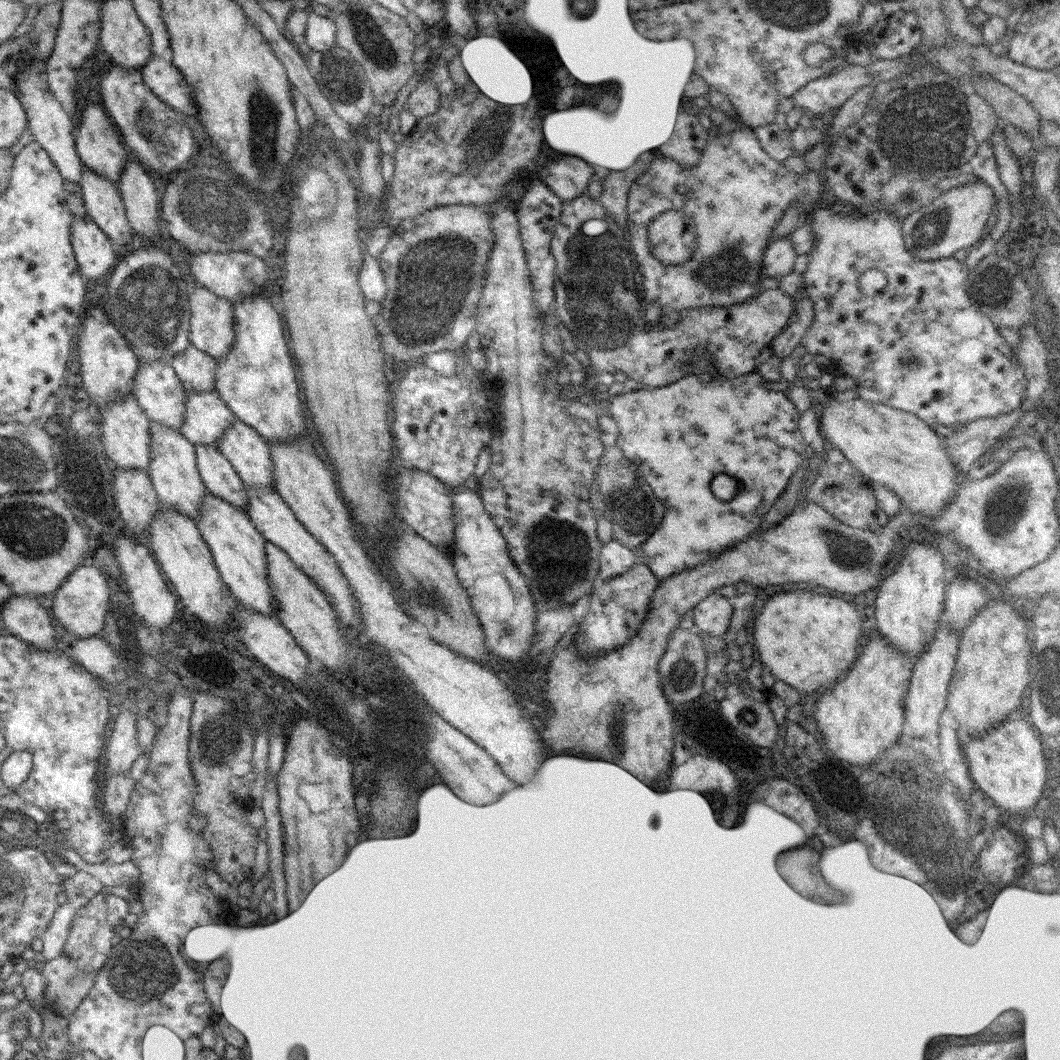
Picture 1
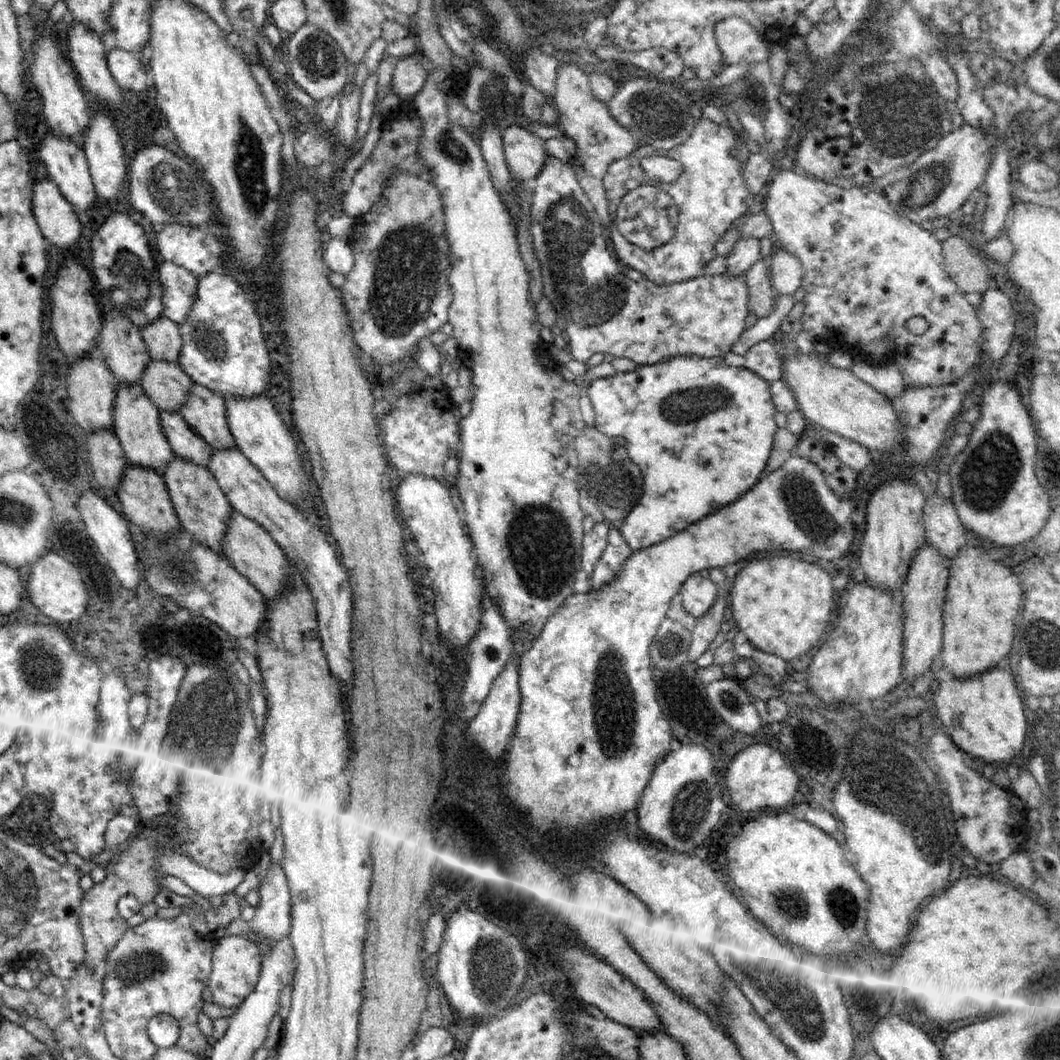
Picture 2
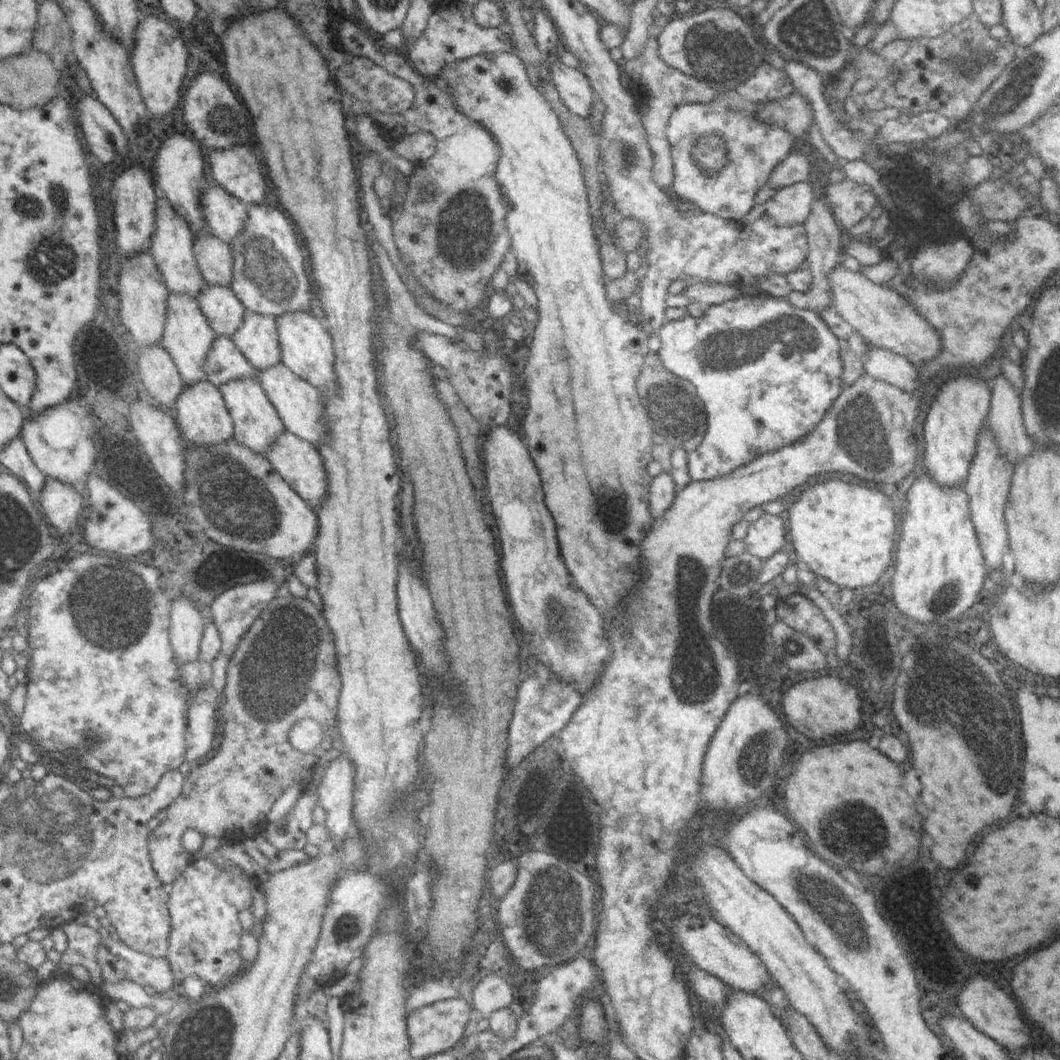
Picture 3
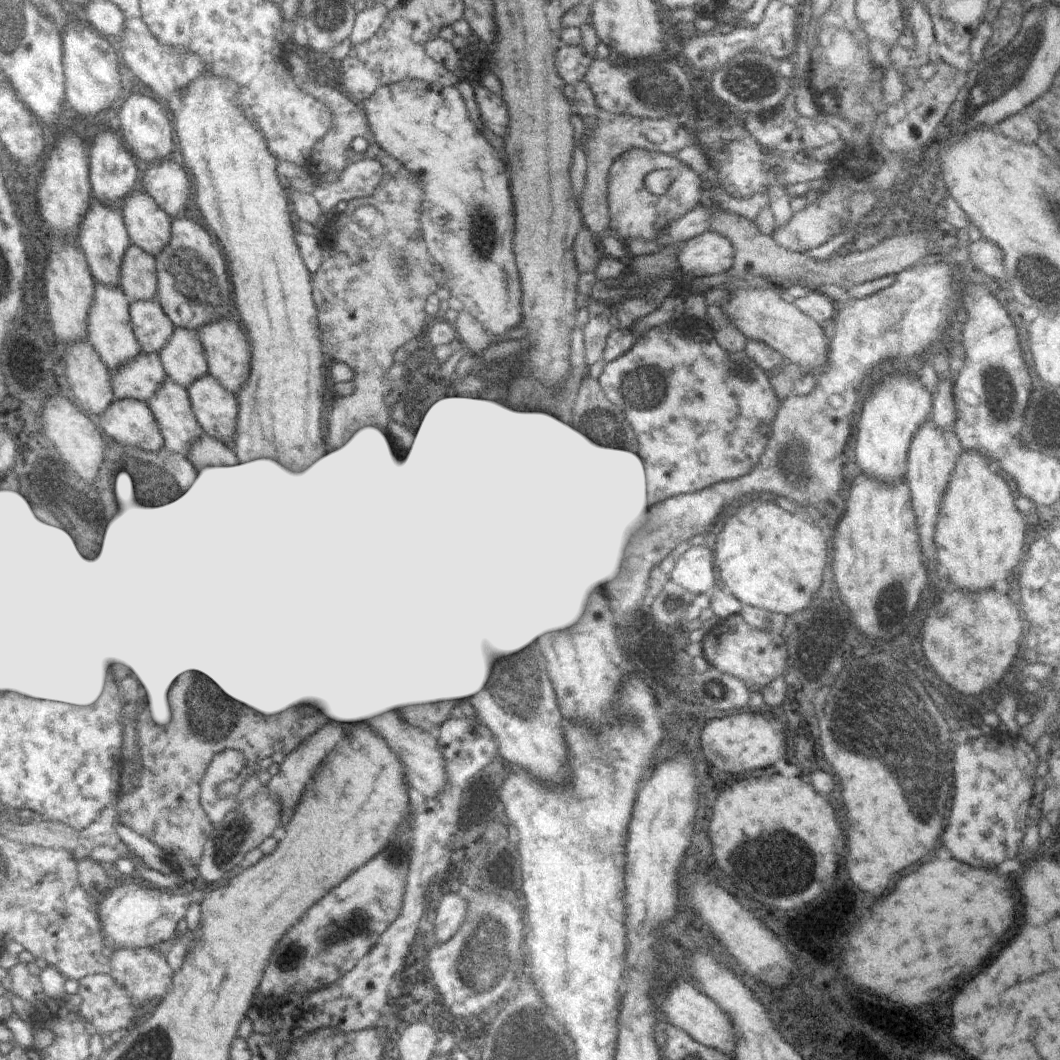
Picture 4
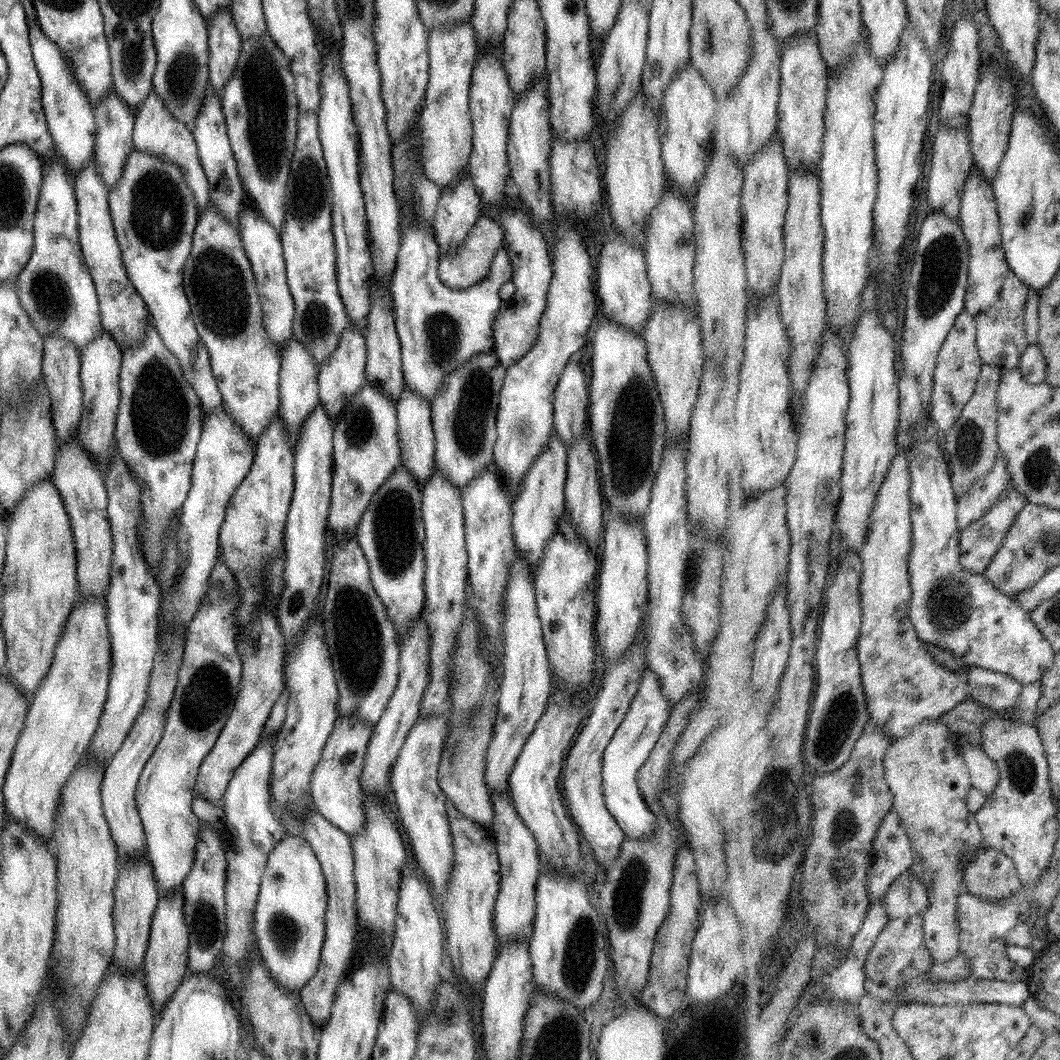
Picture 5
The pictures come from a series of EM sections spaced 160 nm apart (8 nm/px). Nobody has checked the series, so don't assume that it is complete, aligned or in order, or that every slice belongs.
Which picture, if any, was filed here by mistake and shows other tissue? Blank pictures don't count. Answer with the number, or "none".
5

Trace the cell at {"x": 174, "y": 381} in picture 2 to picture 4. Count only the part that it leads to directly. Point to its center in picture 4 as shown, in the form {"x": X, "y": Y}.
{"x": 151, "y": 325}

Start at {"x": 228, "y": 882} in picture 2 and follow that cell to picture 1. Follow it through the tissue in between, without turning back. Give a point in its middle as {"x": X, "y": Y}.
{"x": 111, "y": 875}

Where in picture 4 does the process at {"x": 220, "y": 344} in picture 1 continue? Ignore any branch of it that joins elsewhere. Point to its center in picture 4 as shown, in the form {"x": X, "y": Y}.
{"x": 149, "y": 227}

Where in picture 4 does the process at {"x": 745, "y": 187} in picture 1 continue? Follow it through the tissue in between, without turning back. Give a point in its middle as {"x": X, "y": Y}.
{"x": 634, "y": 212}

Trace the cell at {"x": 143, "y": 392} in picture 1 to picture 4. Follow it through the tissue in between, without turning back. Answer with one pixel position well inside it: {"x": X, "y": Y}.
{"x": 103, "y": 235}

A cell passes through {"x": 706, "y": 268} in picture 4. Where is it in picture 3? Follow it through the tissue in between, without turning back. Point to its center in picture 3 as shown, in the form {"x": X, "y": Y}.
{"x": 789, "y": 206}

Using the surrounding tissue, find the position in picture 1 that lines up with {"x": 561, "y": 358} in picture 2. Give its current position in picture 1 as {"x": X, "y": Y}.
{"x": 581, "y": 375}

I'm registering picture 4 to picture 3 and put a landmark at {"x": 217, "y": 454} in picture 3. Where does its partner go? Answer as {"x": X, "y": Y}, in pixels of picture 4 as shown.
{"x": 154, "y": 487}

